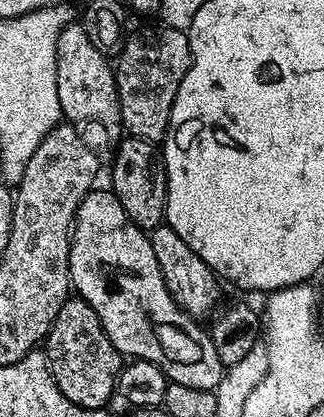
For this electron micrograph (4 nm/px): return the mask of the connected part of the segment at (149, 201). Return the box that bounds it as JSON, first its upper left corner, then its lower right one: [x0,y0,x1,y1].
[109,135,168,230]

